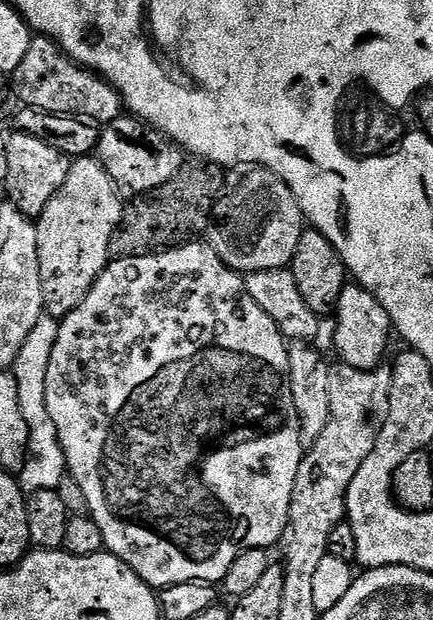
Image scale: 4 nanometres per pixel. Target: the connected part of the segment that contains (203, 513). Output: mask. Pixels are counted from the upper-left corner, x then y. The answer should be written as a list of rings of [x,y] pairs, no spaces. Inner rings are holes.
[[[190,242],[182,244],[175,248],[167,248],[160,252],[150,252],[147,256],[128,256],[122,260],[116,258],[110,259],[104,270],[99,273],[97,280],[90,288],[90,292],[85,301],[73,312],[67,313],[57,325],[57,341],[55,350],[51,350],[51,362],[47,362],[47,414],[51,414],[51,422],[55,422],[55,430],[59,434],[59,442],[65,451],[65,462],[67,465],[68,475],[73,476],[77,483],[77,488],[81,491],[81,496],[85,499],[88,515],[99,526],[101,531],[101,543],[104,551],[110,552],[112,556],[117,556],[139,578],[146,580],[150,588],[160,590],[167,586],[176,584],[192,584],[194,582],[204,582],[210,586],[216,585],[216,580],[221,580],[229,571],[232,570],[233,564],[238,563],[243,549],[247,548],[264,548],[272,549],[280,541],[282,532],[285,531],[285,523],[289,521],[289,511],[291,510],[291,494],[295,490],[295,474],[299,474],[301,457],[303,455],[303,445],[301,442],[301,423],[295,410],[295,402],[291,398],[291,386],[289,385],[289,344],[281,331],[275,326],[275,322],[263,310],[259,310],[259,302],[251,298],[245,289],[245,276],[233,268],[228,268],[215,254],[215,250],[210,248],[205,242]],[[241,432],[241,460],[205,460],[205,456],[213,456],[217,452],[217,447],[229,448],[233,440],[229,436],[237,436]]]

